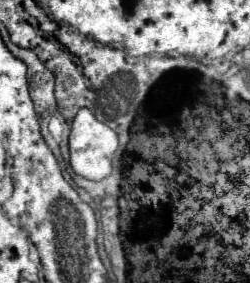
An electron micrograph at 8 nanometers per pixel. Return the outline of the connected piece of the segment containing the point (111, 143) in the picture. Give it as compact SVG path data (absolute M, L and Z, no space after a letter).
M79 109L71 123L71 135L69 135L69 163L71 169L85 179L101 181L111 175L111 163L113 155L117 151L117 133L109 129L105 123L97 121L95 115L89 109Z

